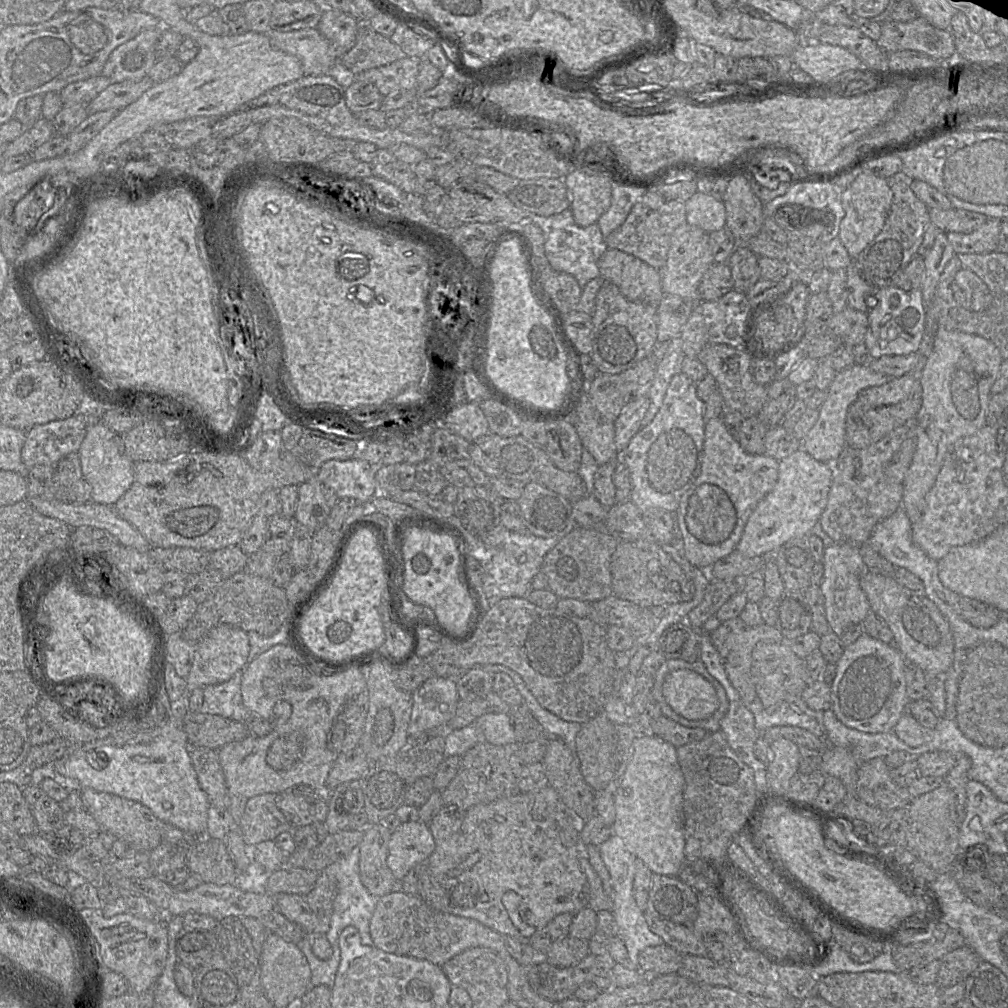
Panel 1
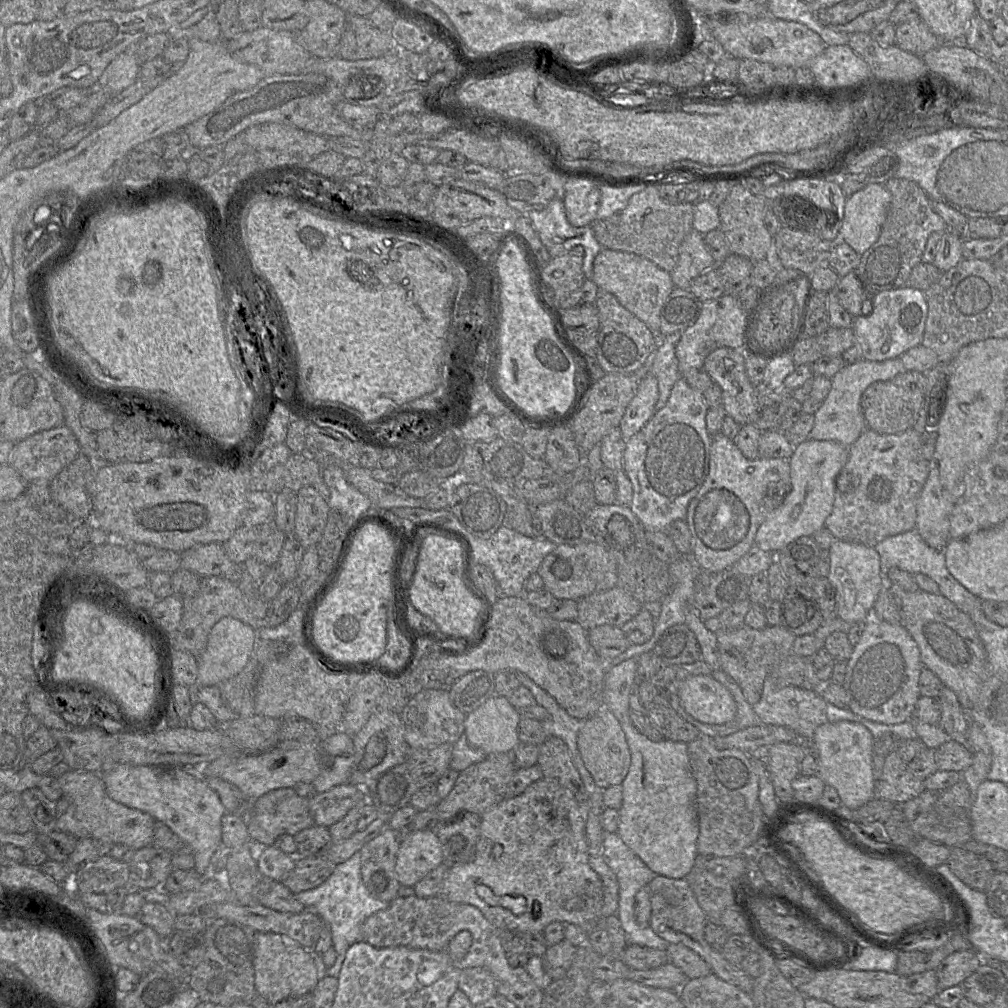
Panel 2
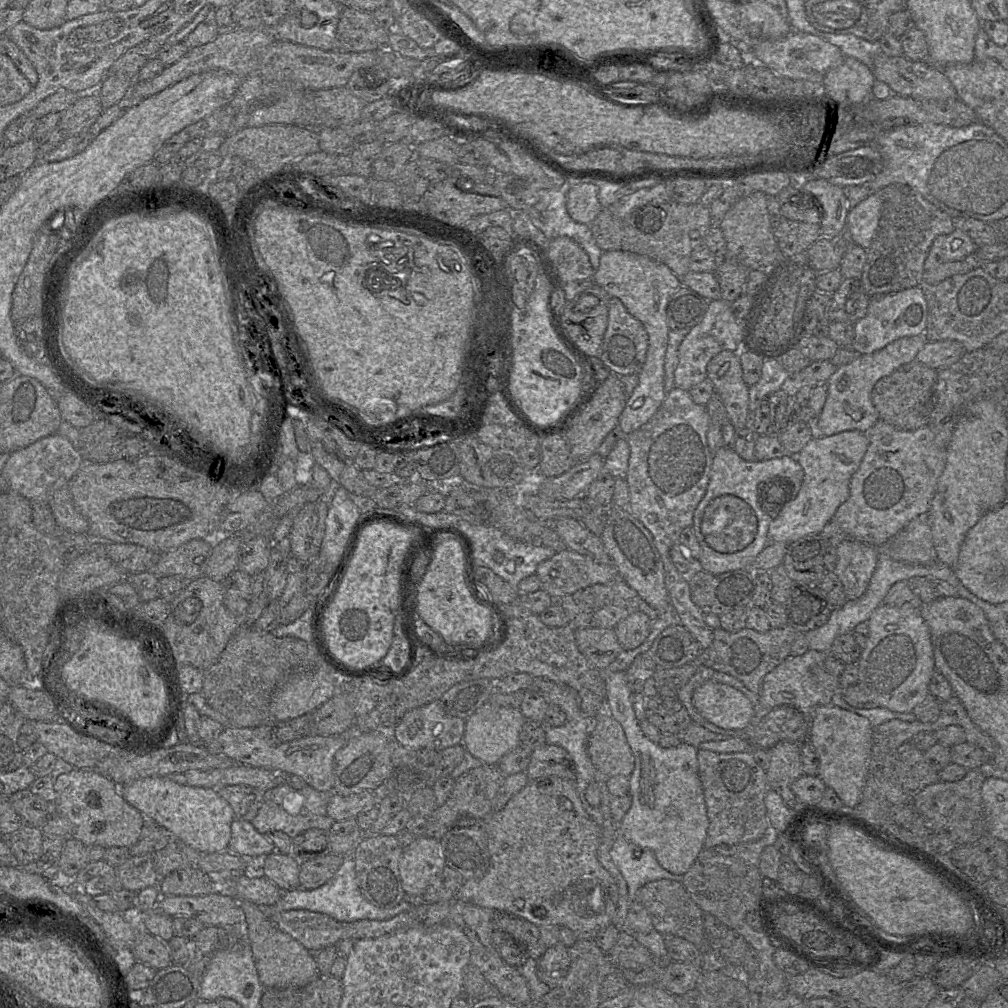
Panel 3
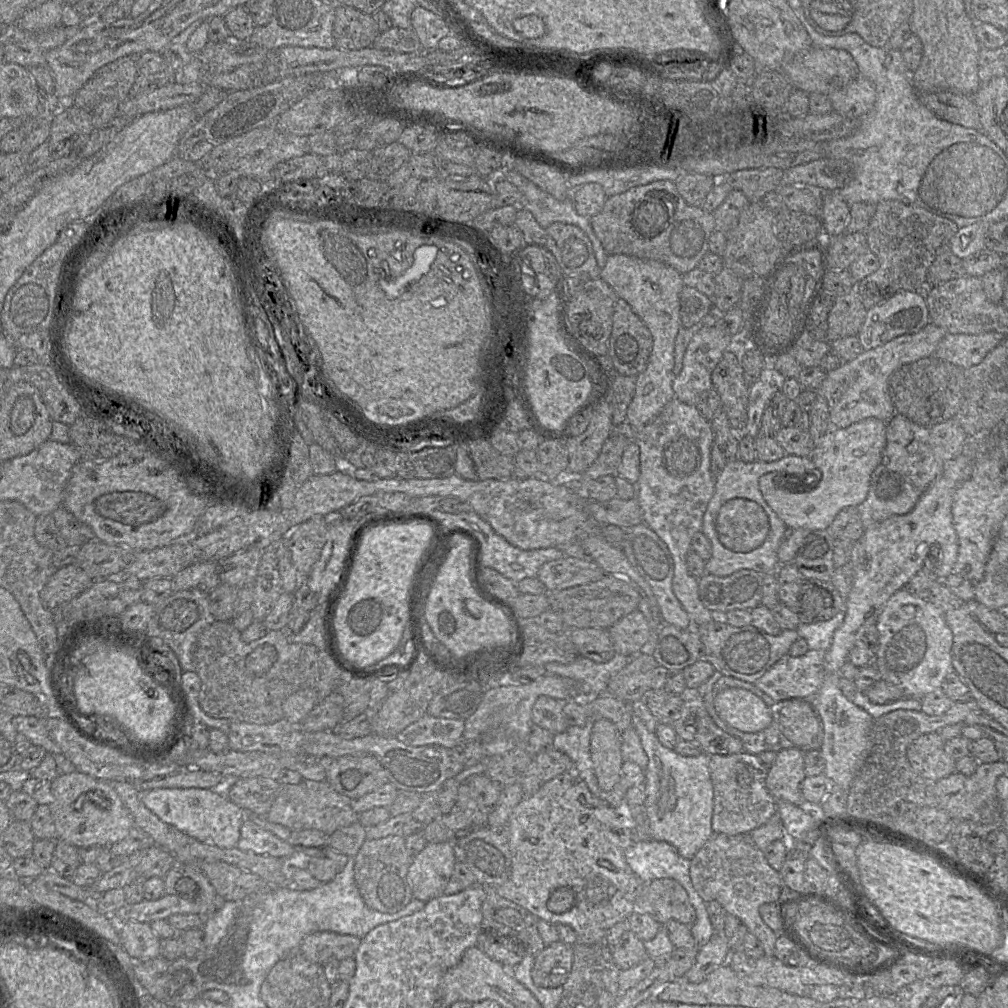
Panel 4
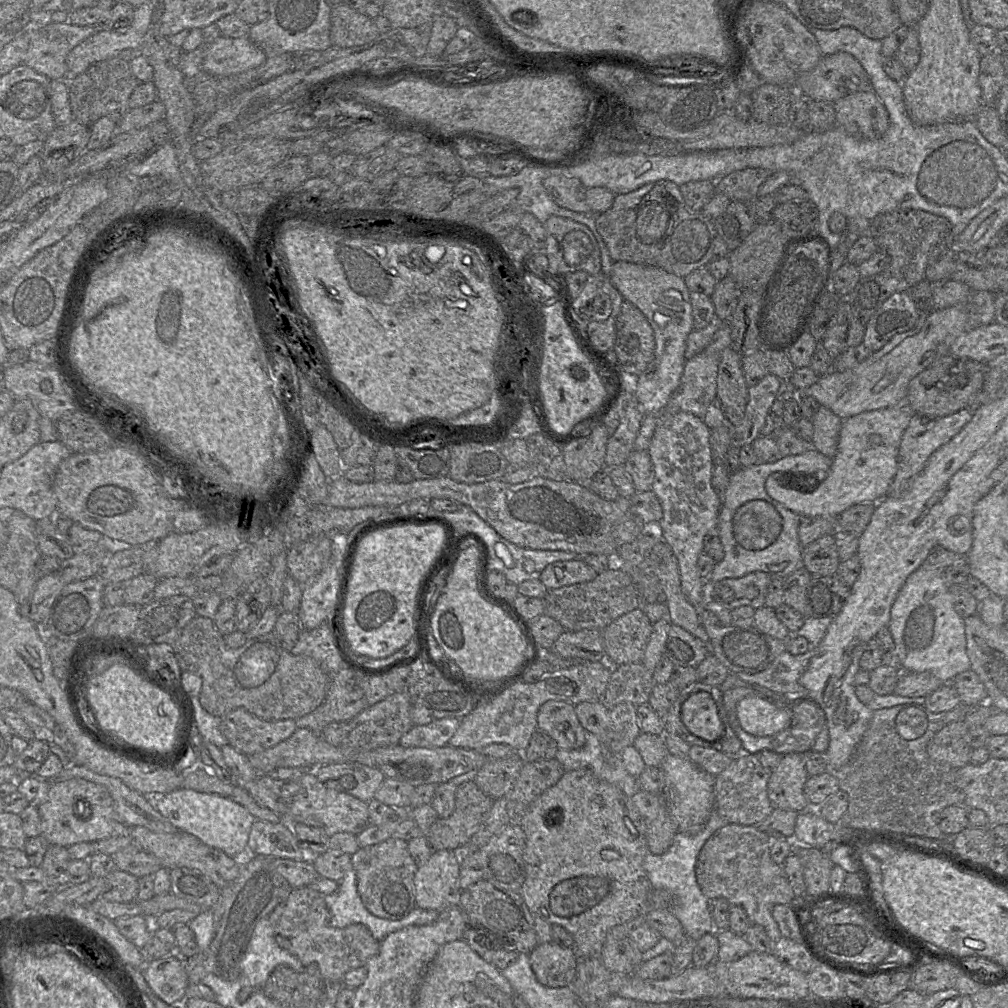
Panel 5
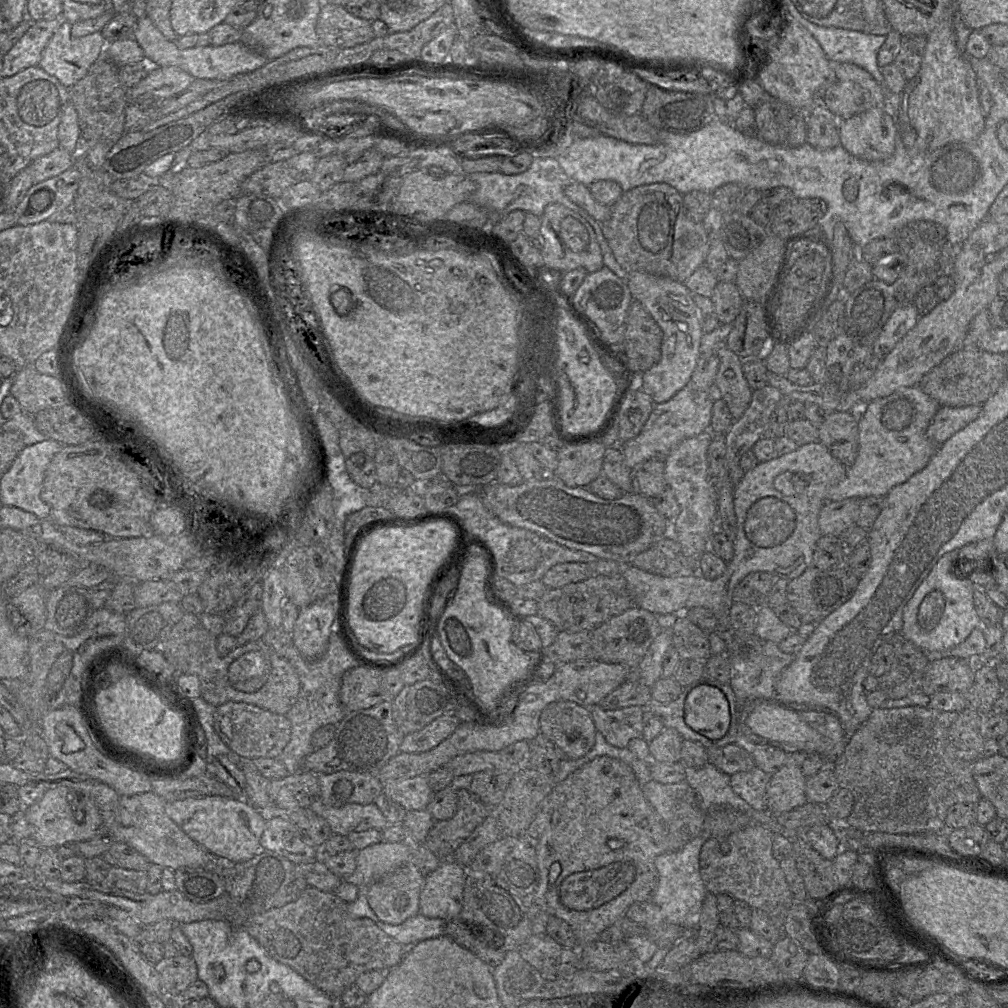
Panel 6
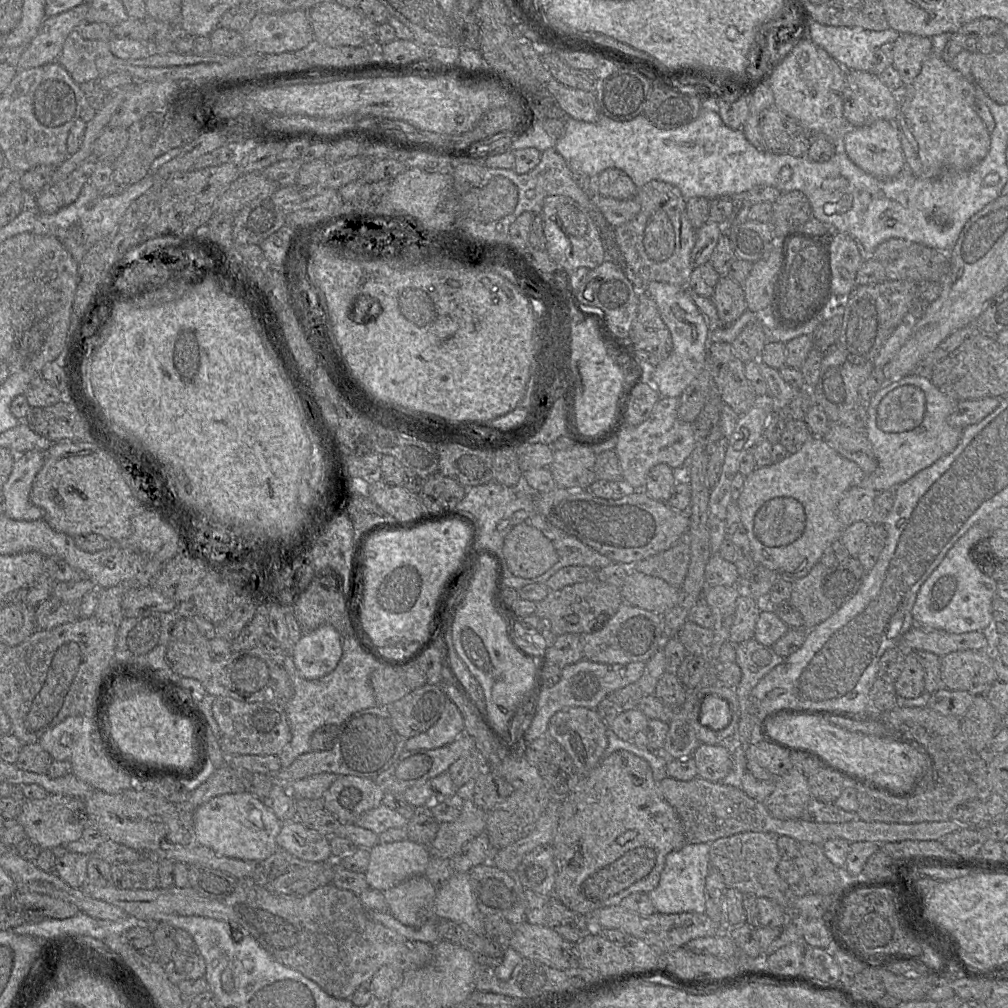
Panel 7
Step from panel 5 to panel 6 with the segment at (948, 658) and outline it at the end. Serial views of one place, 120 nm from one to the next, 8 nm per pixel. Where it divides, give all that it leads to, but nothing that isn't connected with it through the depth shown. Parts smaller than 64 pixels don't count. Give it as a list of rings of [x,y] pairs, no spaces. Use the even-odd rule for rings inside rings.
[[[958,550],[943,555],[917,588],[903,611],[901,635],[929,657],[941,655],[942,652],[959,645],[980,625],[973,601],[974,584],[954,574],[957,558]]]

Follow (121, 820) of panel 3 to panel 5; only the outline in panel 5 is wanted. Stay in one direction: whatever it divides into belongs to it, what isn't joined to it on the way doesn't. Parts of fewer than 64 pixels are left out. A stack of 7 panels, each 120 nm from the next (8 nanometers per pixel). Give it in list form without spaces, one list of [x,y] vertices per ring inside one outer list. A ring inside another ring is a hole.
[[[80,778],[50,783],[48,797],[38,807],[42,835],[50,845],[69,847],[94,843],[117,832],[118,820],[114,802],[106,787]]]

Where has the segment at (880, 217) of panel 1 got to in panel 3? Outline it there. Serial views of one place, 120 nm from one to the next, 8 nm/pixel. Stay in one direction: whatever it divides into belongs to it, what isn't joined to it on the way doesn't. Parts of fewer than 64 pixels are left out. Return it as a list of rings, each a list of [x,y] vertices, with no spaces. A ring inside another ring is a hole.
[[[875,193],[848,212],[846,231],[852,244],[868,249],[878,227],[882,200]]]

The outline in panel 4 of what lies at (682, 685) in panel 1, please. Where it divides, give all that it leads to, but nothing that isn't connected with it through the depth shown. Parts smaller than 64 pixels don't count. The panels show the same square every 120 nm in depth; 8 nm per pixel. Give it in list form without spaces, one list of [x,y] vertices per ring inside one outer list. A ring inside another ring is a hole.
[[[726,688],[713,701],[717,715],[743,733],[757,733],[772,722],[771,708],[757,695],[740,688]]]

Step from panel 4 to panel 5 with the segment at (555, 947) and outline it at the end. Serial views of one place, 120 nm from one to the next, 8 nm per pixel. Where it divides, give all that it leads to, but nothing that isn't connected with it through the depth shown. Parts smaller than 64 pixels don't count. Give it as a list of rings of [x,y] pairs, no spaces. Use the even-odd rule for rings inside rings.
[[[554,941],[538,943],[529,957],[532,970],[542,985],[551,988],[571,986],[578,962],[572,947]]]

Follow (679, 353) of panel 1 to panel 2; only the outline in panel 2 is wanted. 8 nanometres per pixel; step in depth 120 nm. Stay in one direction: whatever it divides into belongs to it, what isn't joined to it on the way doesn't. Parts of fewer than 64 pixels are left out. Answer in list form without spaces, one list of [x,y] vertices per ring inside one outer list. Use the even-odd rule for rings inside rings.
[[[674,332],[667,336],[658,337],[658,345],[651,357],[650,373],[658,383],[659,397],[655,411],[662,409],[676,381],[682,376],[678,368],[676,346],[682,337],[682,332]]]

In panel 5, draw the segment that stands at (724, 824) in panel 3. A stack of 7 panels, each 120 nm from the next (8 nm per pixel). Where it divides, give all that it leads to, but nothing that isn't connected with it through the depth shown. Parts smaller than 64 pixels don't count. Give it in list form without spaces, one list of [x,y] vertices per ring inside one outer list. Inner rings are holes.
[[[741,753],[731,764],[715,776],[715,811],[727,824],[759,825],[774,810],[767,793],[767,784],[773,770],[765,769],[757,756]]]

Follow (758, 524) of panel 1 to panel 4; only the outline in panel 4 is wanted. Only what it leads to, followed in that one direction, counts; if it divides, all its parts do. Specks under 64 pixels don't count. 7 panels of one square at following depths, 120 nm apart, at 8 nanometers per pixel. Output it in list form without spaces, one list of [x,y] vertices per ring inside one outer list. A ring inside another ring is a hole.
[[[866,418],[846,428],[831,428],[814,441],[810,455],[818,470],[819,480],[812,472],[812,484],[800,490],[795,488],[795,479],[784,479],[791,474],[767,473],[759,479],[765,501],[788,528],[827,530],[841,510],[859,506],[866,499],[871,475],[882,459],[886,429],[887,422],[877,418]],[[808,488],[810,490],[805,491]]]

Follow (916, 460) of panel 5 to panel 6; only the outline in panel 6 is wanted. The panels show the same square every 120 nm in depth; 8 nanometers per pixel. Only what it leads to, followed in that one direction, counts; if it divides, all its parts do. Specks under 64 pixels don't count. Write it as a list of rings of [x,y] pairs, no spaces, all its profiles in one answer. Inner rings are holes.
[[[982,405],[941,406],[929,424],[926,435],[933,443],[941,445],[955,433],[976,420],[981,410]]]

